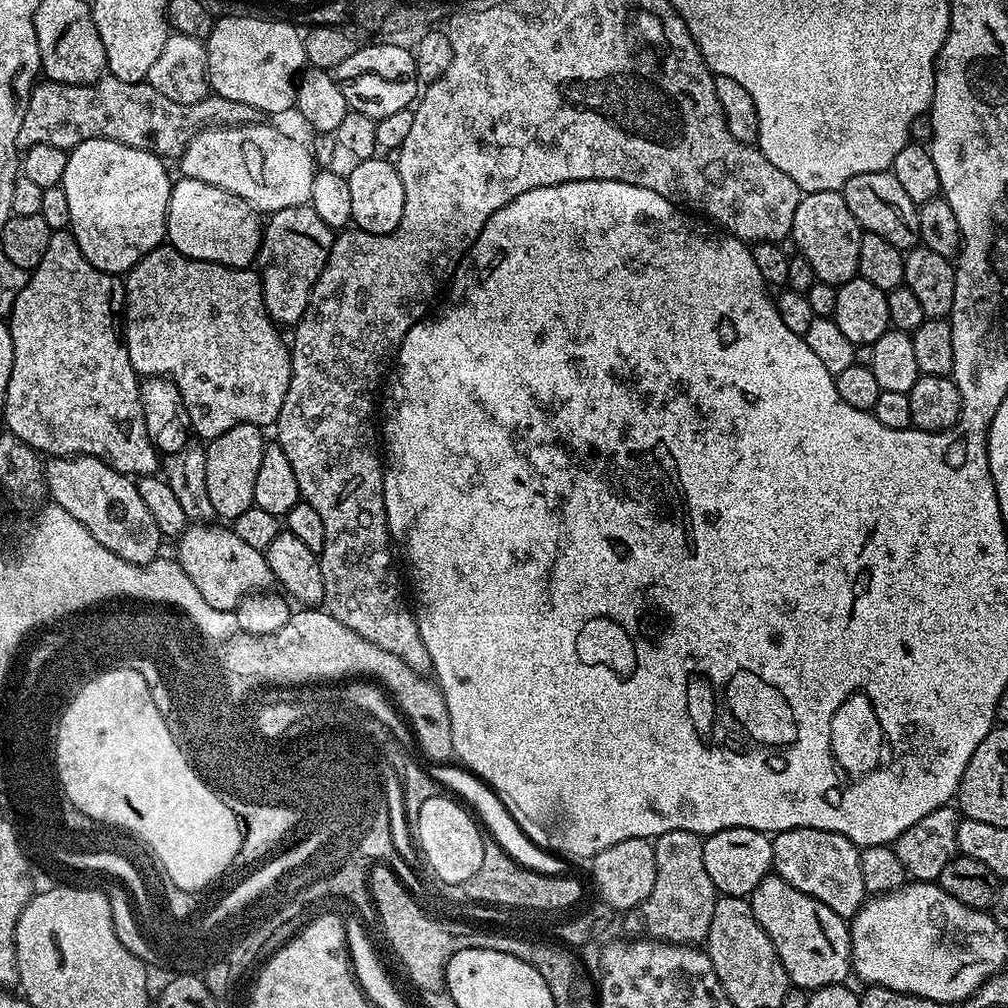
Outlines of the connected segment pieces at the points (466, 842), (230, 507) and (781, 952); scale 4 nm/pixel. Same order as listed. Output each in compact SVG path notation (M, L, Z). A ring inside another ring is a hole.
M441 794L429 799L423 811L419 811L414 836L423 859L428 859L432 867L433 877L463 886L476 873L478 866L482 866L485 833L477 817L451 795Z
M239 424L226 434L215 436L214 439L207 441L204 448L204 457L206 458L206 494L210 498L210 506L214 506L217 517L221 521L231 522L242 514L242 510L253 507L254 482L258 482L258 470L262 467L262 454L266 437L263 436L261 425L259 424Z
M769 874L758 882L753 890L750 903L754 910L754 918L766 930L770 942L774 942L774 950L786 970L789 981L795 987L805 990L825 988L831 984L844 984L847 976L852 972L852 934L849 925L830 906L815 900L810 894L802 894L802 890L794 890L790 882L786 882L781 876Z

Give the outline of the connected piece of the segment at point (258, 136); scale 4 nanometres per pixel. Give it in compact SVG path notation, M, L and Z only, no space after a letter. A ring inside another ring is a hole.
M267 122L241 124L239 128L208 128L186 146L178 164L187 179L218 186L250 202L261 214L307 204L314 175L311 154L294 137L271 128Z

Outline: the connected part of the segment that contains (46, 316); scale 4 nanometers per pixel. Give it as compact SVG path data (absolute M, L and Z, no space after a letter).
M71 231L53 232L50 238L50 246L46 246L46 255L42 262L38 262L36 268L31 269L26 286L22 286L22 294L12 307L11 316L7 317L6 323L12 335L14 346L14 362L10 370L10 382L6 394L2 397L4 404L4 424L9 433L17 436L26 446L30 446L37 454L45 457L54 456L93 456L102 462L106 462L114 470L118 470L124 476L139 478L150 476L157 471L158 453L152 444L150 434L146 430L146 418L140 401L140 380L130 362L128 345L125 344L122 335L122 309L124 307L124 280L119 275L111 272L103 272L94 267L82 254L78 242L72 237Z

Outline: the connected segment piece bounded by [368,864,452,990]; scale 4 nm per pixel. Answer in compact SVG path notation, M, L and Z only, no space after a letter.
M375 864L369 869L370 886L374 896L375 915L381 922L386 938L390 941L393 950L404 956L404 966L408 973L412 974L415 989L434 988L440 984L440 978L448 963L444 960L450 952L450 938L438 928L432 926L418 908L410 902L410 898L400 890L400 877L388 870L382 864Z

